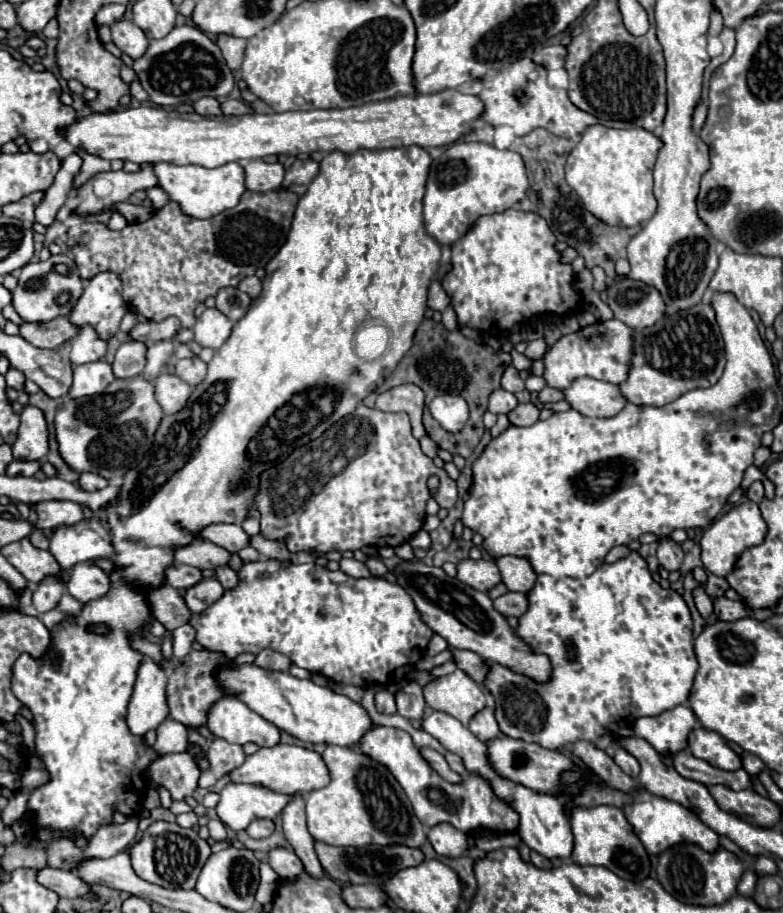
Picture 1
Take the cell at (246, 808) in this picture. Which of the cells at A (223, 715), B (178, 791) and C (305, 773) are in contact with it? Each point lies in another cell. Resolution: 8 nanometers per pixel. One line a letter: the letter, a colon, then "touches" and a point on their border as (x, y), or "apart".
A: apart
B: apart
C: touches (263, 786)

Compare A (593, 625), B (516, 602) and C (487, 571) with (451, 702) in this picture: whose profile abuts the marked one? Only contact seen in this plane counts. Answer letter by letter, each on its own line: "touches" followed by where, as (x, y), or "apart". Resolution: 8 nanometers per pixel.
A: touches (487, 692)
B: apart
C: apart

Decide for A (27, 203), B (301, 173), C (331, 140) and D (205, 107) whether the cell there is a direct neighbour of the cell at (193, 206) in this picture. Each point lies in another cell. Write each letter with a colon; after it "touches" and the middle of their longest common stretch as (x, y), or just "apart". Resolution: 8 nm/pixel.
A: apart
B: apart
C: touches (197, 164)
D: apart

